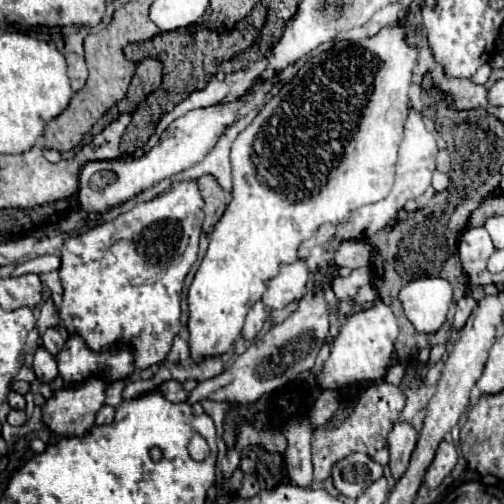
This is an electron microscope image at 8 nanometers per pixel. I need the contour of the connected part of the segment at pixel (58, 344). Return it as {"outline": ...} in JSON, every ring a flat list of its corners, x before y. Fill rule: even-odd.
{"outline":[[48,328,44,334,42,334,42,346,50,352,50,354,58,354,64,346,64,336,62,336,62,330,60,328]]}

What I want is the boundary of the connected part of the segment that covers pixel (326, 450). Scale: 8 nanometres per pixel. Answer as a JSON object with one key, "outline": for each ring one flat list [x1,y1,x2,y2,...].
{"outline":[[380,382,380,384,372,384,372,386,362,388,356,396,356,406,354,406,352,414,338,428,314,432,314,436,312,436,314,482,324,482,332,472,332,464,346,458,352,452,366,452,368,456,374,456,380,448,384,448,386,436,388,436,390,428,394,426,392,420,399,417,399,412,402,412,405,404,406,396,404,396,404,392,400,396,398,386]]}

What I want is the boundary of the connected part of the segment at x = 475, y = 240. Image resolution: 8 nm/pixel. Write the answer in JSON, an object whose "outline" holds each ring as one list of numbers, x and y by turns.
{"outline":[[482,226,462,232,462,236,458,240,458,254,462,260,464,272,468,274,472,284,476,284,476,286,494,284,496,276,492,276,486,270,486,262,494,250,496,248,494,248,492,240]]}

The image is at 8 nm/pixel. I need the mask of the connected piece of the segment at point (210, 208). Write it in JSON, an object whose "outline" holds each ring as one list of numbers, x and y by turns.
{"outline":[[204,174,198,178,198,186,202,188,202,198,206,202,204,206,204,232,210,234,214,230,214,224,222,218,222,212,226,210,226,192,220,188,214,176]]}

